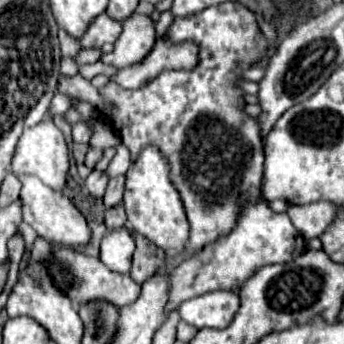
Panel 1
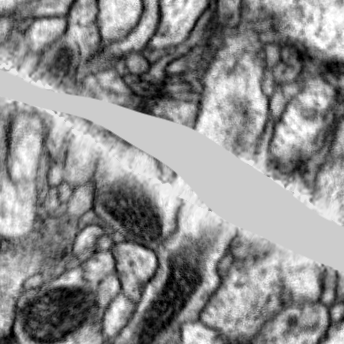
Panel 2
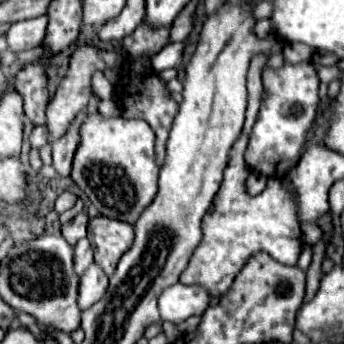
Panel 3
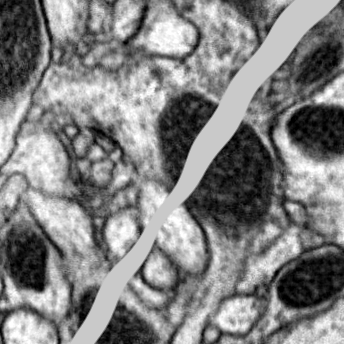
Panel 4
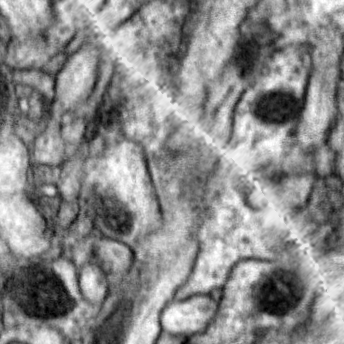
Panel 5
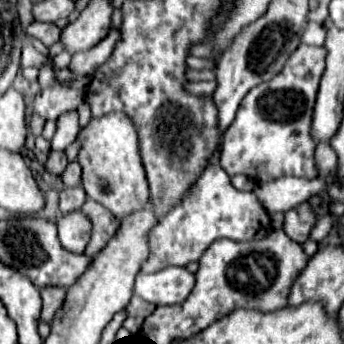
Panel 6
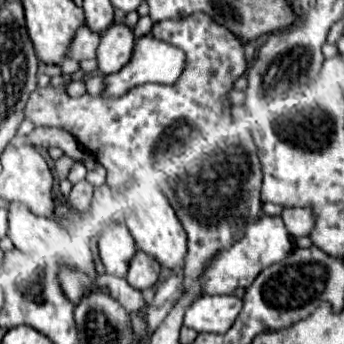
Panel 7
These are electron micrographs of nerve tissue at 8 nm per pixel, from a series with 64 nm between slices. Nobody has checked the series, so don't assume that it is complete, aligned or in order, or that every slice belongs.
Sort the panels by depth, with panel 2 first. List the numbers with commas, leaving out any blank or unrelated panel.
2, 3, 5, 6, 1, 7, 4

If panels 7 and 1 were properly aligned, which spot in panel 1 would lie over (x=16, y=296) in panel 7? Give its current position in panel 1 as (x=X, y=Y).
(x=19, y=287)

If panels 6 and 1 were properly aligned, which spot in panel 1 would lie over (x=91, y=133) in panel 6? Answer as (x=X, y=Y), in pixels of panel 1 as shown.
(x=129, y=158)

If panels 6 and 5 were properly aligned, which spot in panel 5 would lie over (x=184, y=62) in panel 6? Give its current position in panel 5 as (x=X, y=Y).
(x=169, y=78)

